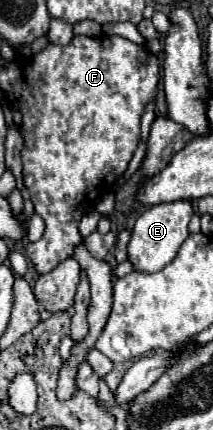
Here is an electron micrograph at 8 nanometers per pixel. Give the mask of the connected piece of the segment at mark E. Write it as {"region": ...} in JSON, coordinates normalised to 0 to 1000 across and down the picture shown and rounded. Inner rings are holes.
{"region":[[[831,465],[831,470],[793,470],[793,474],[700,479],[643,507],[643,516],[624,526],[606,577],[596,577],[606,605],[624,609],[634,628],[662,628],[662,633],[746,633],[746,623],[775,623],[831,595],[850,567],[887,549],[878,521],[887,521],[897,502],[906,502],[906,474],[897,474],[897,465]]]}

